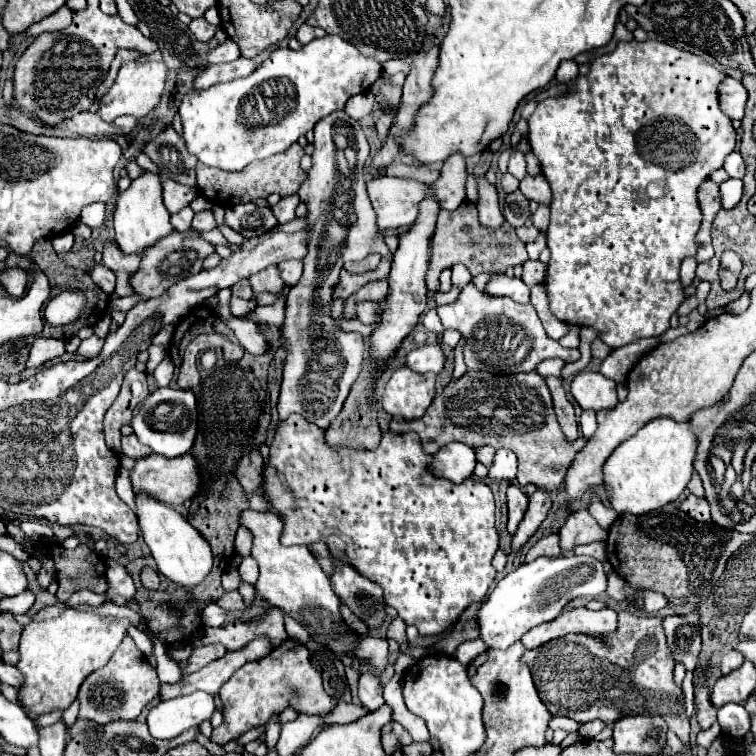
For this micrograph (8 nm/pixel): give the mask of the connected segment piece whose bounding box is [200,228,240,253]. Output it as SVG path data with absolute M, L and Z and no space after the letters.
M214 228L211 231L200 231L200 235L202 238L204 238L206 241L210 243L213 243L215 245L225 245L229 247L233 253L238 252L238 250L240 250L240 246L232 245L229 242L227 242L227 240L223 237L221 232L217 228Z

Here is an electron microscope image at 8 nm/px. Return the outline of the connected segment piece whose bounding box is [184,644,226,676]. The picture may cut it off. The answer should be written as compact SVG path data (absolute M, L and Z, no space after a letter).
M206 644L206 646L196 646L192 648L190 660L188 660L188 668L184 672L184 676L198 672L200 668L204 668L206 664L210 664L212 660L218 660L226 654L226 648L222 644Z

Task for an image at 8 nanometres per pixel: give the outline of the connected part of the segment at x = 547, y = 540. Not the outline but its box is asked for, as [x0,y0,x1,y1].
[526,534,560,562]

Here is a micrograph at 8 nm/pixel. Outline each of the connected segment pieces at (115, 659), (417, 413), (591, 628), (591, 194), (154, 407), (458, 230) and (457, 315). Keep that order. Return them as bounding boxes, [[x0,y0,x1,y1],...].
[[78,636,160,724],[382,366,436,420],[522,608,616,650],[528,40,736,350],[132,388,196,458],[426,200,528,292],[436,284,580,374]]

